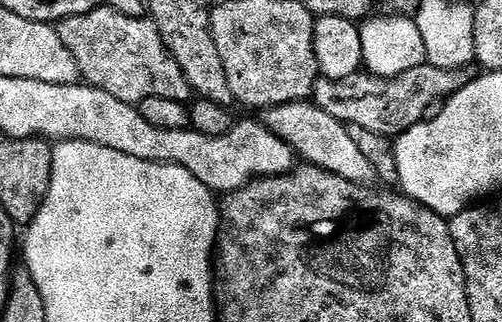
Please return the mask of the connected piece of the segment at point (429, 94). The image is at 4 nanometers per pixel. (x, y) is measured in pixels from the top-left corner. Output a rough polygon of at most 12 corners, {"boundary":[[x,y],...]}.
{"boundary":[[429,63],[394,78],[319,79],[312,100],[396,139],[472,79]]}

